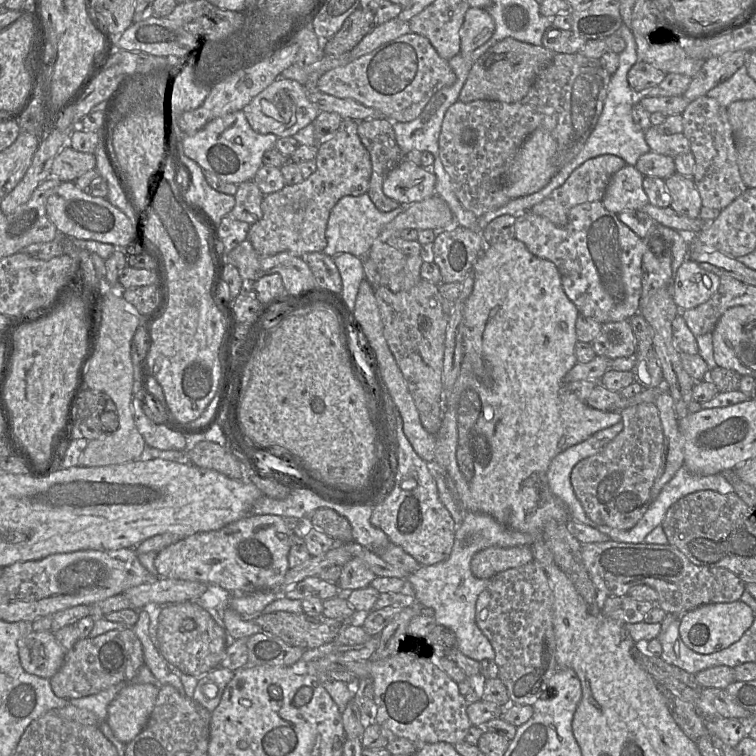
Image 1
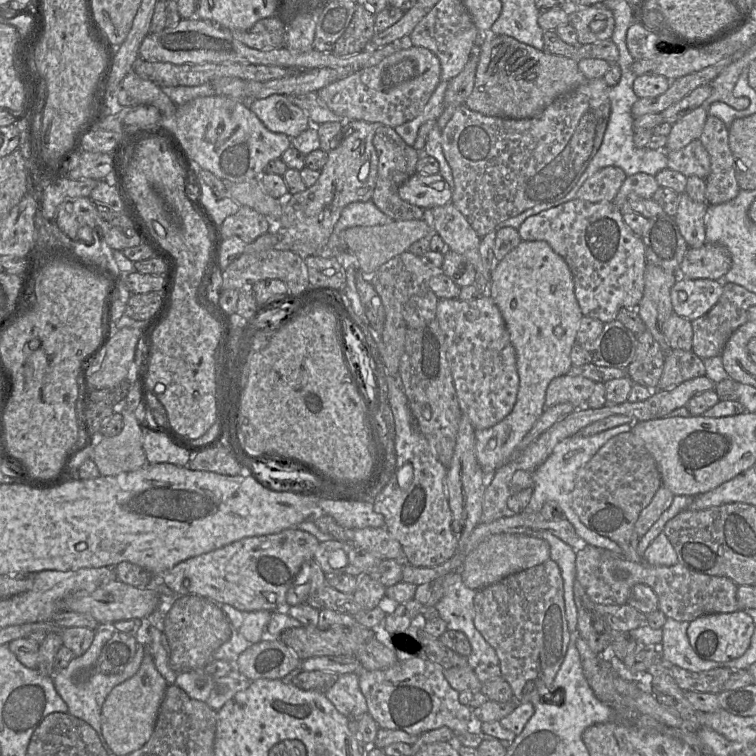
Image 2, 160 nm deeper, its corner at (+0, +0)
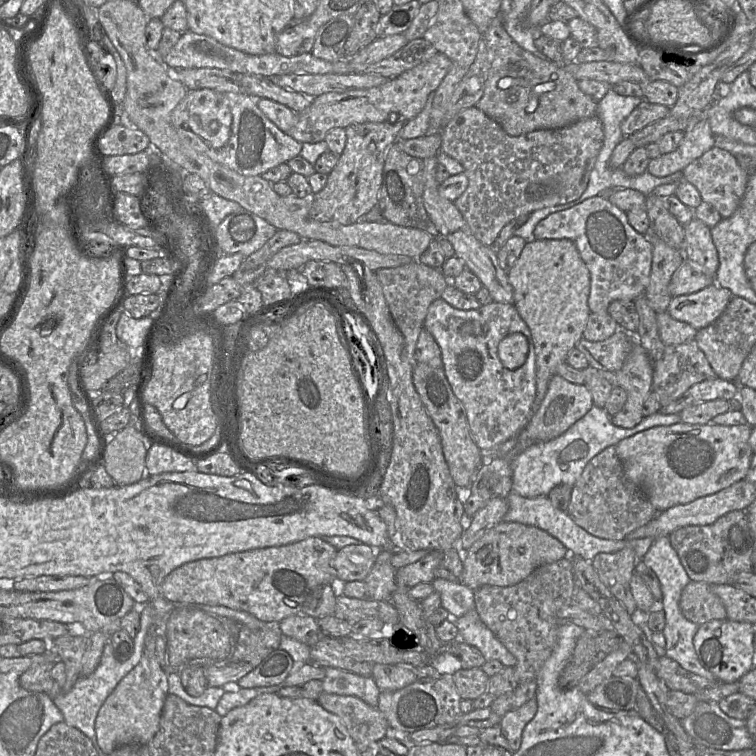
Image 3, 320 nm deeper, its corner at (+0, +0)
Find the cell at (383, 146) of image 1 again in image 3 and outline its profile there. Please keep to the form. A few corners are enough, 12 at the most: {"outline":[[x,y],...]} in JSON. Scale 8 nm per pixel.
{"outline":[[398,141],[385,156],[377,206],[392,224],[439,232],[423,205],[422,160]]}

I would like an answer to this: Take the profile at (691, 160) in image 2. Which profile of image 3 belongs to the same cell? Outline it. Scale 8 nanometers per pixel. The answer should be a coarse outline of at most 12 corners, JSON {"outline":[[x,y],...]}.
{"outline":[[714,146],[682,170],[702,201],[728,218],[749,173]]}

